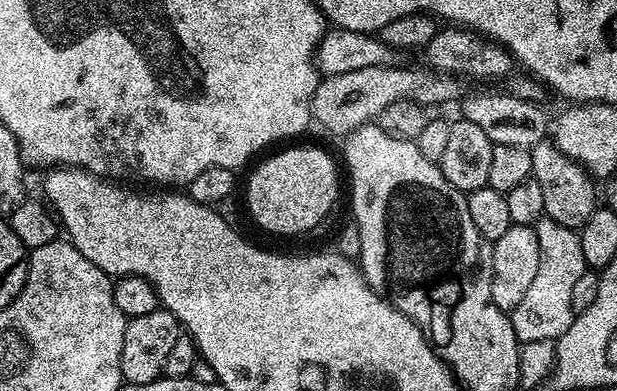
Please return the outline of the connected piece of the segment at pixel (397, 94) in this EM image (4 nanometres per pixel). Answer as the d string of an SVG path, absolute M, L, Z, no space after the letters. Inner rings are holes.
M401 64L365 66L364 69L322 77L311 99L312 119L341 138L362 125L380 119L384 110L393 102L407 100L430 106L429 104L447 104L454 96L464 95L464 81L450 72L436 72L426 66L403 67Z

